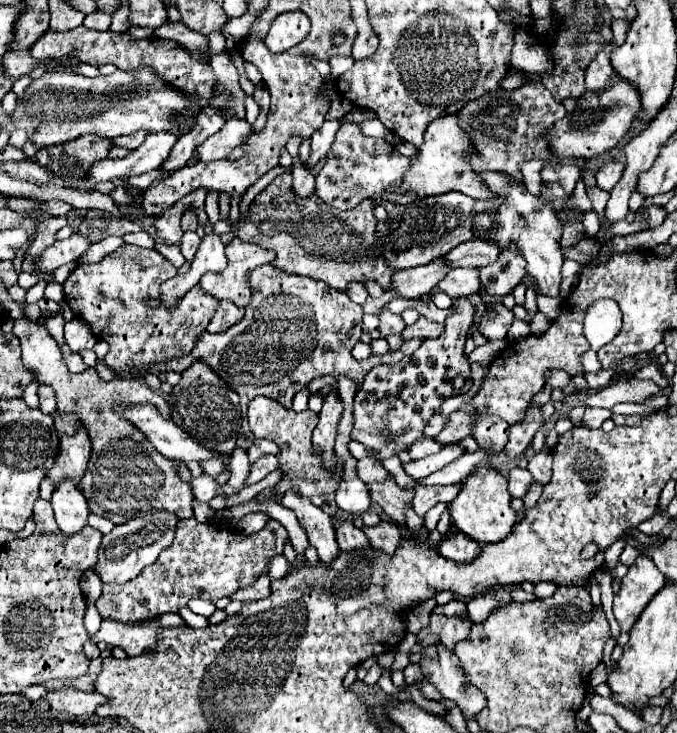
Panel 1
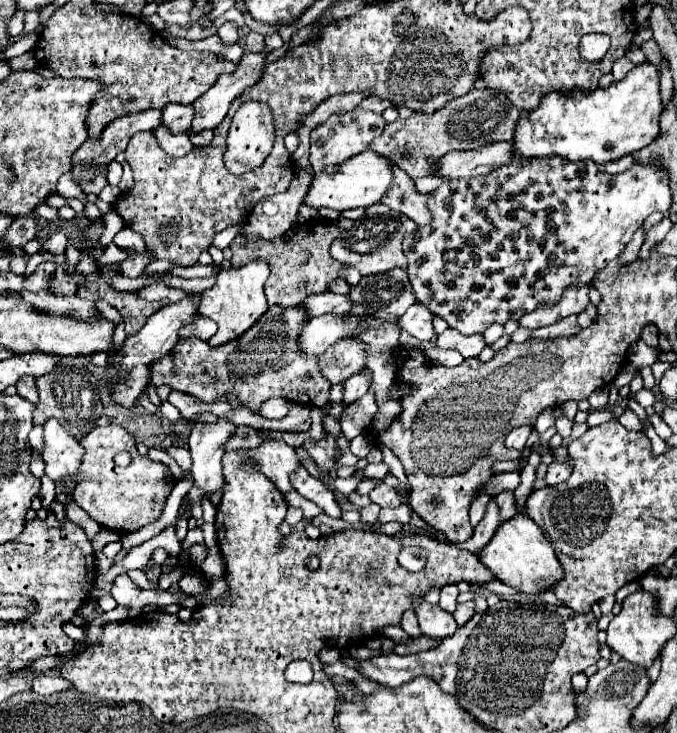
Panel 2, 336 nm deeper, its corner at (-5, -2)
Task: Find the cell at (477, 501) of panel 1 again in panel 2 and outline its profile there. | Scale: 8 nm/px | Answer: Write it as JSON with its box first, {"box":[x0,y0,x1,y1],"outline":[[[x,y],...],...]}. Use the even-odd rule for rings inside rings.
{"box":[478,513,562,595],"outline":[[[516,513],[506,523],[500,523],[496,533],[488,541],[488,545],[482,547],[478,559],[500,581],[504,581],[528,595],[538,595],[540,591],[546,591],[546,587],[550,587],[552,583],[556,583],[562,577],[562,567],[554,555],[550,541],[544,537],[542,529],[526,513]]]}

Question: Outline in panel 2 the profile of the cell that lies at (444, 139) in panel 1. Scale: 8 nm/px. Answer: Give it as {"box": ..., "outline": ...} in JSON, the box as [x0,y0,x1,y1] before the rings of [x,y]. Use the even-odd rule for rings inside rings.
{"box":[306,151,398,211],"outline":[[[364,151],[356,155],[354,159],[348,159],[340,165],[340,169],[334,175],[326,173],[314,173],[314,181],[310,185],[310,191],[306,195],[306,203],[312,207],[330,207],[336,211],[346,209],[358,209],[358,207],[370,207],[374,203],[382,201],[382,195],[390,191],[390,185],[394,183],[392,169],[398,167],[396,163],[390,163],[384,155],[376,155],[374,151]]]}

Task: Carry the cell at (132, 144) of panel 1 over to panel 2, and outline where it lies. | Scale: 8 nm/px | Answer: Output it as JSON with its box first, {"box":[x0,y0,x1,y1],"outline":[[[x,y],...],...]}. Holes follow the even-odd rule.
{"box":[162,103,194,133],"outline":[[[170,103],[162,109],[162,127],[170,129],[170,133],[182,133],[188,131],[190,121],[192,121],[194,109],[190,105],[182,107],[176,103]]]}

